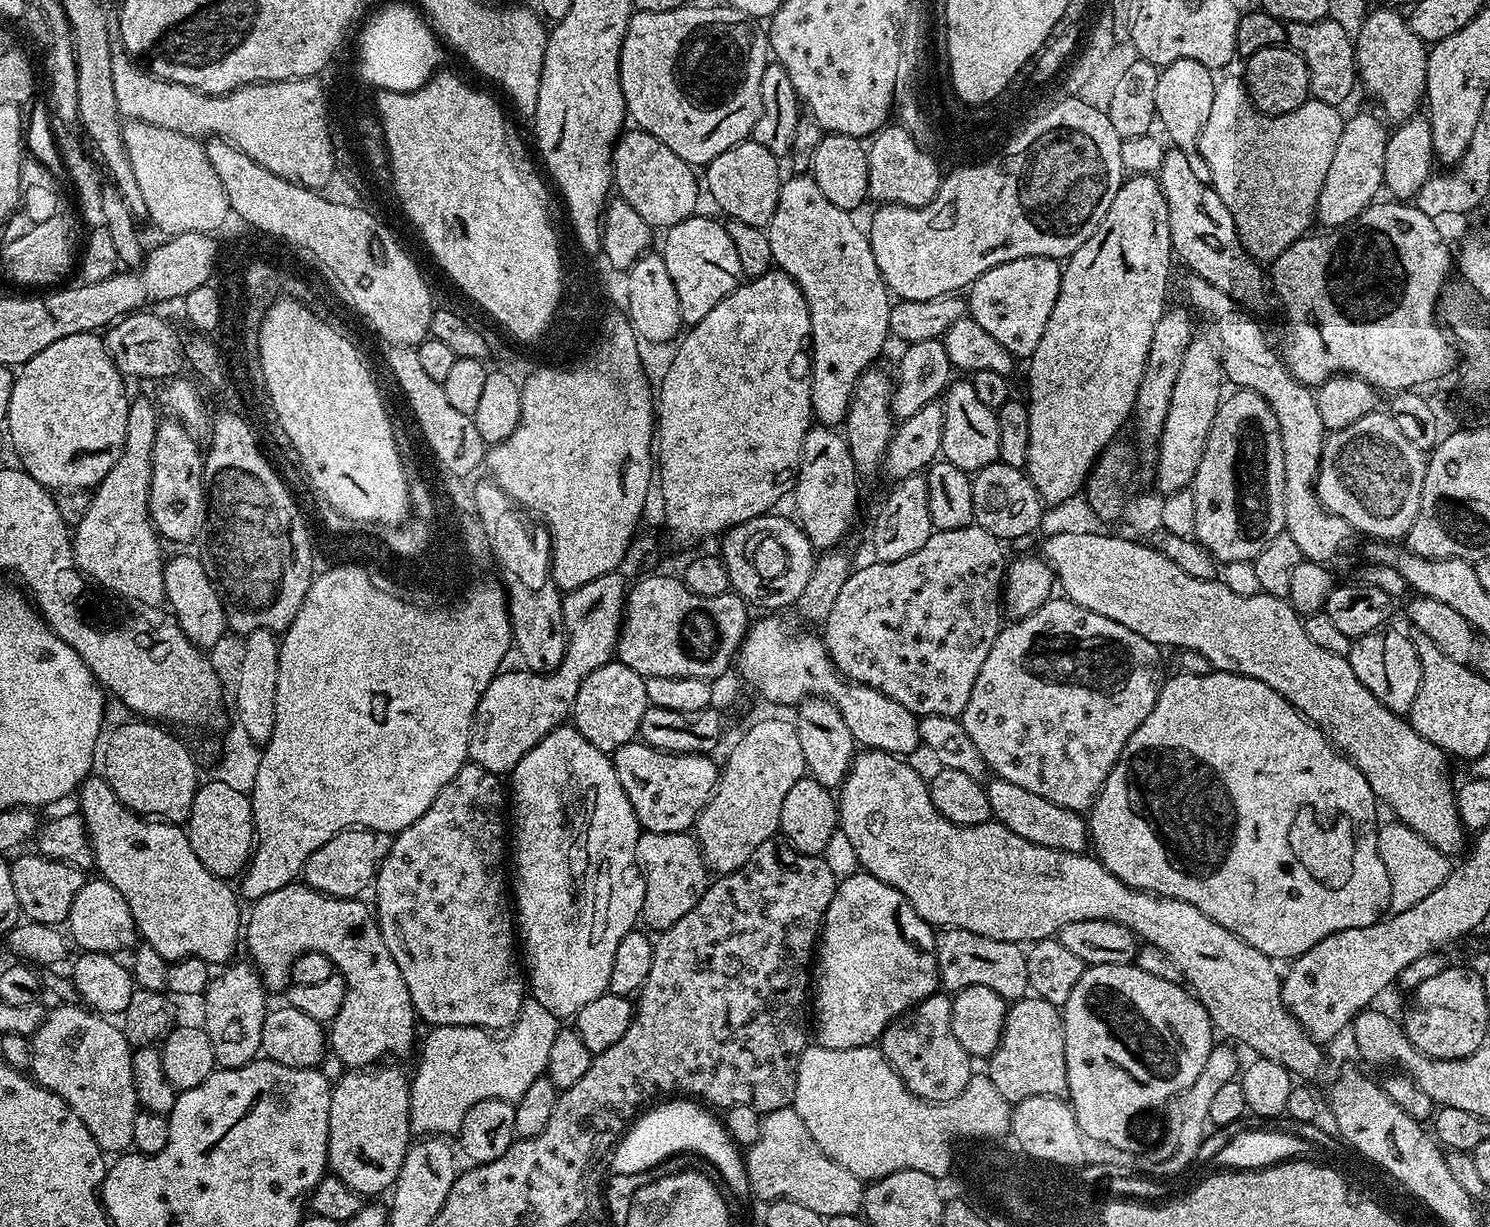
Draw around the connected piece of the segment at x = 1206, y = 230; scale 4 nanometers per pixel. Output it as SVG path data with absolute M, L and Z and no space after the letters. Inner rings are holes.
M1169 147L1162 158L1158 179L1160 189L1166 198L1168 221L1170 222L1170 242L1177 261L1188 267L1194 276L1201 276L1210 286L1222 290L1237 305L1252 306L1266 290L1266 272L1252 259L1238 238L1234 218L1226 210L1226 202L1216 189L1200 181L1198 173L1192 169L1192 160L1183 148Z

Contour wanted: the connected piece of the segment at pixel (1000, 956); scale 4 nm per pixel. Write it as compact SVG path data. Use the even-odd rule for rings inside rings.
M961 928L936 932L936 974L941 985L955 994L966 986L990 986L1005 1002L1015 1002L1029 995L1026 952L1019 943L995 940Z

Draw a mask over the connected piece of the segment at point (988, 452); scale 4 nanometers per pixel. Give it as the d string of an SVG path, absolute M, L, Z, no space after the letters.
M953 379L942 393L944 421L942 422L942 442L940 456L958 466L963 472L975 474L988 464L995 464L1000 458L998 442L998 422L996 412L986 406L974 394L971 379Z

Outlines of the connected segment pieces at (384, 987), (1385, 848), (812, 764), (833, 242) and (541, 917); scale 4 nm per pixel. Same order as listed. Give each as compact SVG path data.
M303 882L282 886L282 890L267 892L261 900L251 905L252 913L246 916L246 944L251 963L259 973L269 993L280 988L280 968L291 969L292 963L303 952L321 952L330 958L333 969L344 977L344 1001L342 1010L330 1025L330 1048L348 1070L363 1070L373 1067L389 1052L392 1056L404 1056L416 1040L418 1017L412 1004L410 990L402 978L393 949L384 942L380 925L373 909L363 904L363 899L347 896L327 896L315 892Z
M1399 822L1391 823L1381 823L1376 837L1382 866L1386 866L1386 874L1390 874L1390 908L1397 913L1414 906L1414 902L1422 902L1426 894L1434 894L1448 877L1450 860L1412 828Z
M811 694L805 695L804 699L795 705L794 712L798 742L802 742L805 769L810 773L811 779L818 781L824 788L839 789L848 769L852 767L852 757L858 748L846 726L844 716L823 696Z
M792 174L789 180L787 177L780 185L778 206L766 229L773 265L799 286L806 300L812 323L812 415L824 426L840 426L847 421L852 391L860 375L877 363L876 355L880 347L890 340L890 293L874 262L865 229L859 228L852 216L855 215L849 209L834 206L834 202L830 202L830 198L818 190L811 175Z
M561 726L546 734L546 738L542 738L518 761L510 773L510 779L510 896L514 901L514 924L522 945L526 984L530 989L531 999L546 1006L550 1014L557 1018L572 1018L582 1006L586 1006L586 1002L594 1002L594 998L608 992L610 966L614 966L618 942L622 942L622 938L626 938L626 934L637 927L644 911L644 873L636 855L642 821L634 814L634 806L630 806L630 798L626 798L626 790L622 790L618 782L618 774L609 753L598 750L574 726Z

